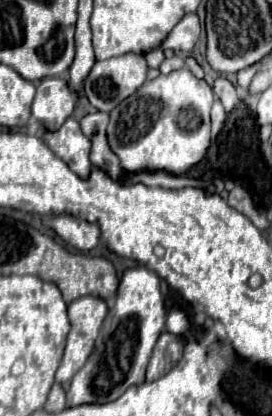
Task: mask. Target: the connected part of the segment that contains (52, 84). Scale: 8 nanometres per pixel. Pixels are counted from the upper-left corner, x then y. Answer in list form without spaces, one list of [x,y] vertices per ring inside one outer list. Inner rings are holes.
[[[45,77],[37,83],[37,95],[33,101],[33,117],[45,129],[57,129],[75,107],[75,95],[69,91],[67,79]]]

